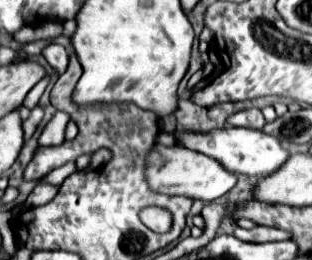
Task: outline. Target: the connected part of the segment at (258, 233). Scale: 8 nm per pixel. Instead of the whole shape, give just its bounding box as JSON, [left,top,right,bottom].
[235,226,291,242]

